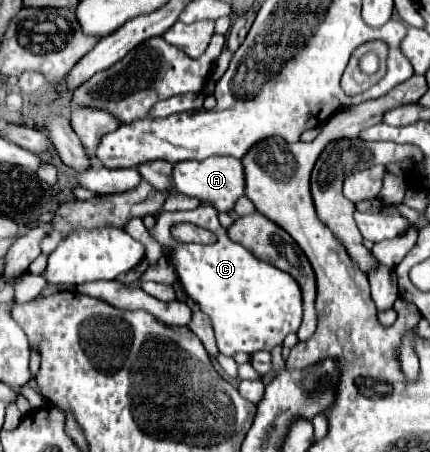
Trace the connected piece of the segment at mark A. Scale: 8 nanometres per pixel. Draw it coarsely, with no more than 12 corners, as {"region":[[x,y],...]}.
{"region":[[231,156],[173,166],[173,186],[219,212],[245,194]]}

